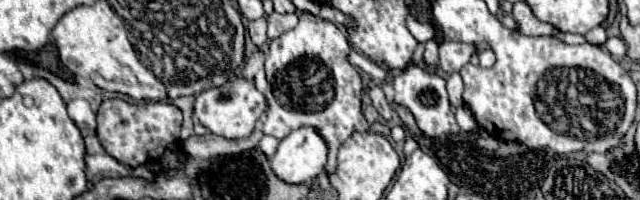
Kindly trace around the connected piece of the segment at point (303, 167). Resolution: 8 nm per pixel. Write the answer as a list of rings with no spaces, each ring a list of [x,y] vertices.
[[[294,130],[280,142],[270,166],[282,182],[306,184],[324,170],[326,154],[324,140],[316,130]]]

